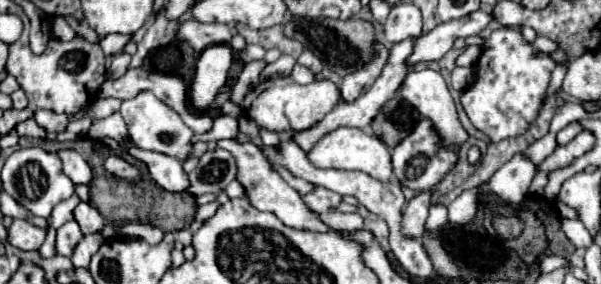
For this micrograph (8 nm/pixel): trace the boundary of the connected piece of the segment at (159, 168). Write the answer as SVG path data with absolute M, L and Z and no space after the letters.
M138 147L128 149L128 153L148 165L152 179L154 179L162 189L184 193L184 191L190 187L188 173L184 171L180 159L168 157L168 155L164 155L164 153L144 151L144 149L138 149Z

